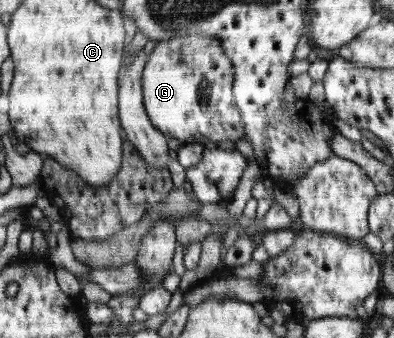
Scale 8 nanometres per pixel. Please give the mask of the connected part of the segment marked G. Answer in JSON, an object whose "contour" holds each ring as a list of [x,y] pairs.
{"contour":[[[188,34],[170,40],[160,40],[155,44],[143,70],[143,103],[152,124],[168,137],[179,140],[182,145],[238,141],[244,136],[243,115],[235,103],[235,65],[228,54],[224,54],[218,40],[208,34]]]}

